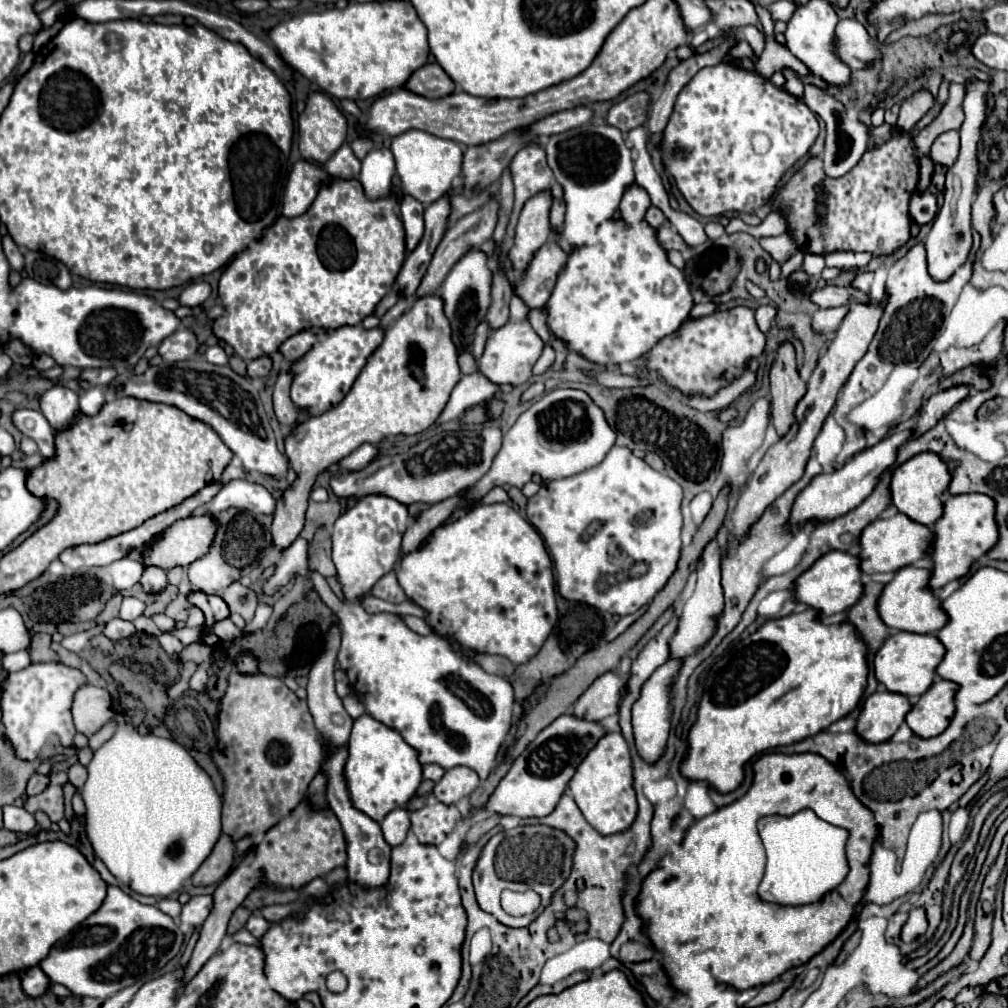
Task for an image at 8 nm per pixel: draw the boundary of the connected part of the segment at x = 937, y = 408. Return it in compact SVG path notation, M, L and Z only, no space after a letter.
M956 385L956 387L934 393L924 403L924 407L920 411L920 419L918 419L918 427L916 427L914 437L932 429L944 415L948 415L954 409L954 405L958 405L968 395L968 391L970 391L970 385Z

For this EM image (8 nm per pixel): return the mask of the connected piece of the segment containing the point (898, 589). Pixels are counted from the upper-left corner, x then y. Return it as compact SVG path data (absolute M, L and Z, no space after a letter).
M908 565L908 567L902 567L896 573L896 577L884 587L878 599L878 613L890 629L934 635L948 623L948 615L942 609L940 597L930 589L930 575L932 575L930 569L918 569Z

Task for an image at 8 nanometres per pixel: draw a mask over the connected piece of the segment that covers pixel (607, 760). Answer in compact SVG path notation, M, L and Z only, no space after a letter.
M608 733L604 739L600 739L600 743L588 753L588 759L584 759L584 763L580 763L576 769L576 775L570 781L570 791L586 821L600 835L614 835L630 829L638 815L638 803L630 749L620 733Z

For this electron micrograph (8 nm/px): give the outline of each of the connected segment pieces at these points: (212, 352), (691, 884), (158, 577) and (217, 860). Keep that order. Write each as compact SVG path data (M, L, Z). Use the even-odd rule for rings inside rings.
M215 345L213 347L209 347L205 351L206 359L215 365L228 365L229 357L226 354L223 347L220 347L219 345Z
M770 753L754 763L754 771L756 777L750 791L738 801L720 807L712 815L694 821L684 837L682 855L670 863L670 867L652 871L638 897L638 911L644 919L648 919L648 935L652 935L652 943L664 951L664 967L668 967L668 975L672 975L672 983L676 983L676 987L684 993L694 985L700 971L708 971L718 983L744 991L772 983L788 969L808 963L848 925L854 917L854 907L862 901L870 881L872 845L878 841L880 827L874 813L854 795L850 781L838 765L818 753ZM804 807L812 807L824 821L852 831L852 839L848 839L848 863L852 871L848 873L848 879L844 879L844 883L820 903L812 903L808 907L778 907L764 903L756 893L764 875L764 845L760 843L760 835L756 831L756 819L760 819L760 815L772 815L772 811L792 815L792 811L802 811Z
M148 565L148 567L144 567L140 583L142 583L144 591L148 591L148 593L160 593L166 587L166 571L160 569L160 567L156 567L156 565Z
M222 835L218 839L214 851L210 853L210 857L200 865L200 869L192 877L194 885L220 883L234 867L234 849L236 849L234 841L228 835Z

